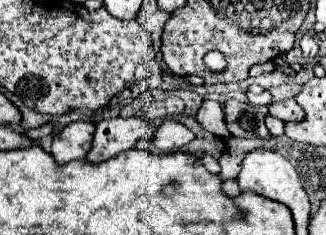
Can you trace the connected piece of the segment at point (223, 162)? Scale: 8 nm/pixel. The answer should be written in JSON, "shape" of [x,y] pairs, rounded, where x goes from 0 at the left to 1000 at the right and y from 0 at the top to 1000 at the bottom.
{"shape":[[[706,583],[699,600],[693,600],[693,634],[687,634],[687,651],[681,651],[681,668],[675,668],[675,753],[681,762],[706,762],[706,745],[712,745],[712,762],[724,762],[724,702],[736,702],[742,694],[742,668],[748,668],[748,651],[761,651],[767,634],[791,634],[791,626],[816,626],[816,609],[822,609],[822,591],[736,591],[736,583]]]}

